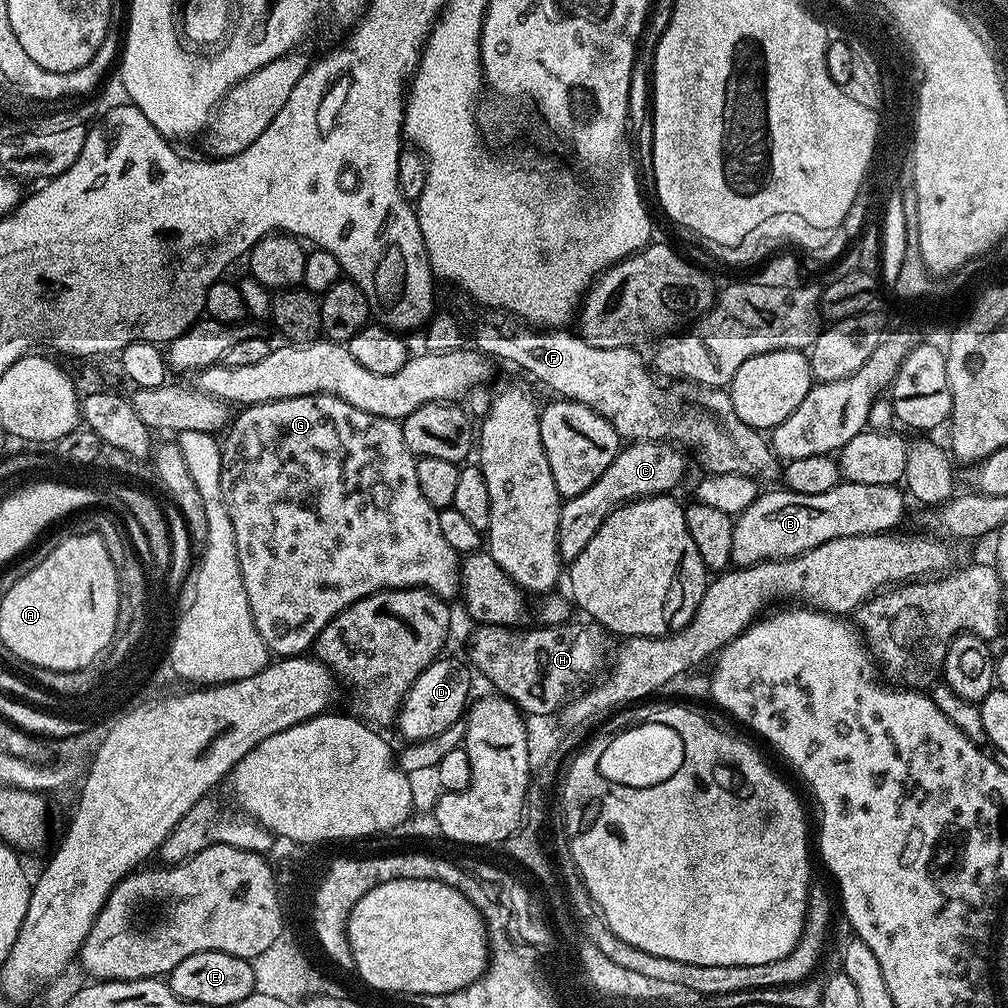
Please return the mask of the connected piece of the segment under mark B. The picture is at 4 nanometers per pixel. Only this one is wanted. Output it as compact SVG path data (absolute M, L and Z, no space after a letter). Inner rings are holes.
M841 482L826 494L798 494L787 490L761 491L746 510L734 520L732 564L750 568L767 560L784 560L788 556L806 554L822 542L851 536L879 536L891 533L904 516L906 496L895 484L870 486L862 482Z

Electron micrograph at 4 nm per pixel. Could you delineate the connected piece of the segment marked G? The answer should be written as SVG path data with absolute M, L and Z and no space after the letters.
M299 396L289 400L271 400L265 404L249 404L240 417L231 421L226 437L222 440L221 470L222 498L234 526L234 542L238 546L238 566L242 570L242 586L246 586L246 598L250 602L250 614L262 642L266 642L273 657L299 656L313 647L320 631L344 608L366 598L372 592L382 592L385 588L427 588L446 601L453 599L461 591L461 557L442 538L438 526L438 510L426 502L418 486L417 457L406 450L399 423L390 418L378 418L378 414L366 414L350 402L333 396Z

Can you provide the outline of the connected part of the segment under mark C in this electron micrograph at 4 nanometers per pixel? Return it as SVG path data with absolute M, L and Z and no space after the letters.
M637 440L621 447L619 454L602 470L598 482L582 494L569 496L561 506L558 516L557 548L561 561L570 562L586 550L590 538L598 534L598 526L606 522L606 518L630 500L641 500L643 496L662 496L671 493L672 488L680 484L688 464L684 461L685 453L677 445L671 442L659 440Z

